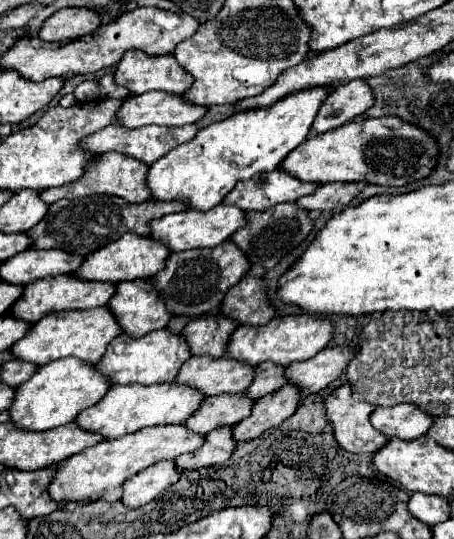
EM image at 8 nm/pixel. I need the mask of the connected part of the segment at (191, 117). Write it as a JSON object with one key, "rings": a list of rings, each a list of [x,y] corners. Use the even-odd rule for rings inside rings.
{"rings":[[[146,92],[126,100],[118,112],[118,124],[140,128],[148,124],[184,126],[198,122],[208,112],[206,106],[186,102],[180,94]]]}

